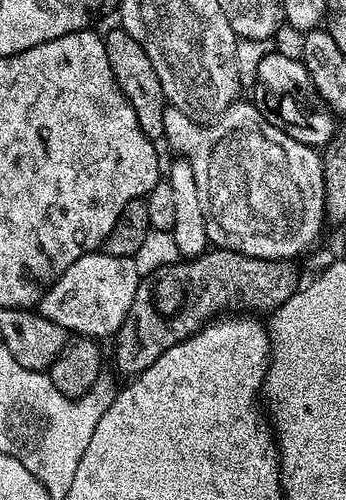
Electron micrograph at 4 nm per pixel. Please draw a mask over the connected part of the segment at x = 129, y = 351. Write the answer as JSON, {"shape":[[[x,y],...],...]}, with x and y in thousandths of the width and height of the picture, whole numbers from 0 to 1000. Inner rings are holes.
{"shape":[[[618,496],[598,502],[581,512],[558,516],[526,516],[512,522],[517,528],[468,528],[460,536],[445,536],[434,546],[413,550],[393,572],[393,596],[382,596],[382,612],[370,612],[370,628],[358,636],[358,644],[344,652],[335,670],[327,674],[329,686],[329,728],[341,734],[338,750],[344,754],[384,756],[402,752],[416,740],[428,740],[428,732],[439,732],[439,724],[451,724],[451,716],[462,716],[462,708],[474,708],[474,700],[486,700],[497,692],[526,688],[546,672],[564,672],[581,656],[592,656],[610,640],[639,634],[645,628],[662,626],[668,620],[708,620],[723,628],[757,628],[746,624],[789,626],[792,618],[806,616],[827,598],[867,574],[867,558],[861,560],[858,526],[850,520],[754,520],[751,516],[728,516],[725,512],[697,512],[691,504],[671,500],[647,500],[645,496]]]}

